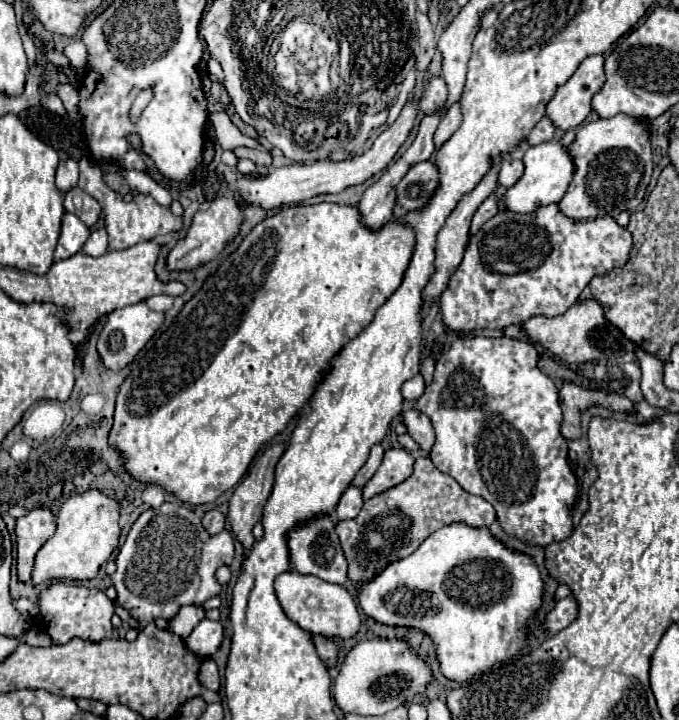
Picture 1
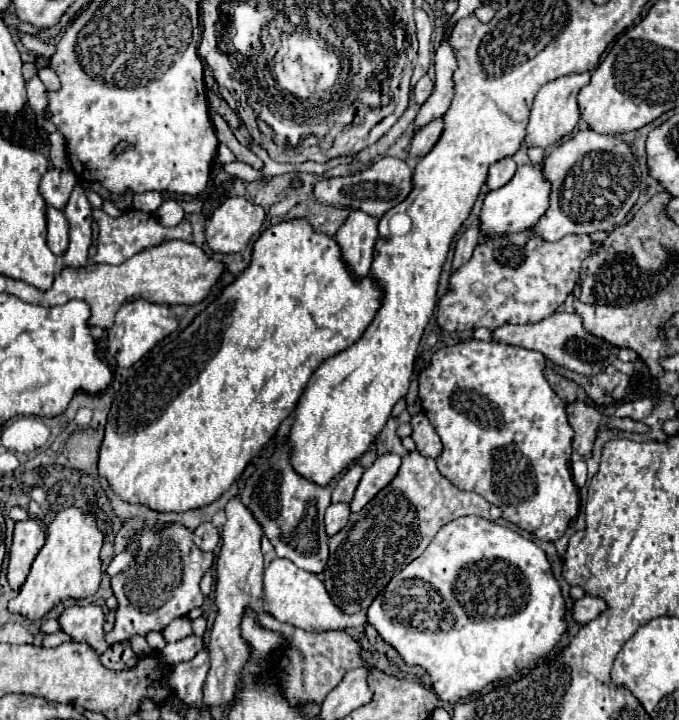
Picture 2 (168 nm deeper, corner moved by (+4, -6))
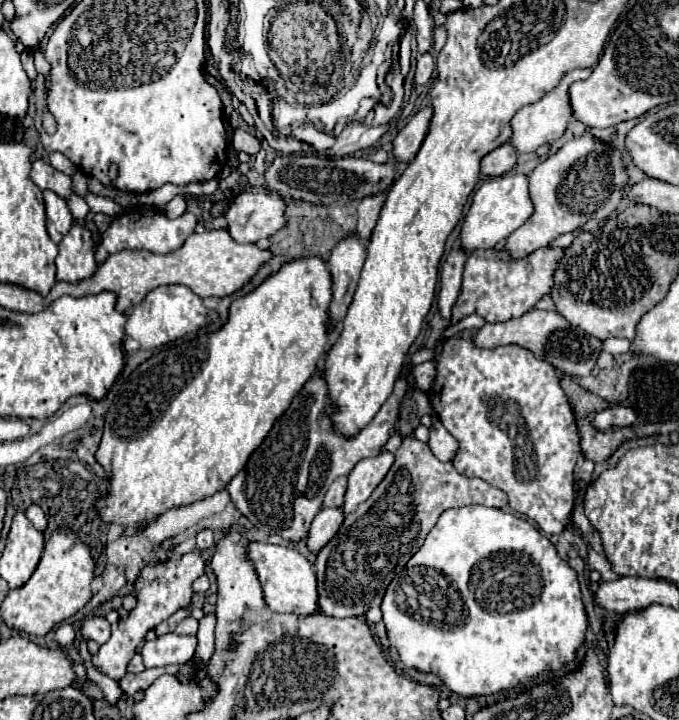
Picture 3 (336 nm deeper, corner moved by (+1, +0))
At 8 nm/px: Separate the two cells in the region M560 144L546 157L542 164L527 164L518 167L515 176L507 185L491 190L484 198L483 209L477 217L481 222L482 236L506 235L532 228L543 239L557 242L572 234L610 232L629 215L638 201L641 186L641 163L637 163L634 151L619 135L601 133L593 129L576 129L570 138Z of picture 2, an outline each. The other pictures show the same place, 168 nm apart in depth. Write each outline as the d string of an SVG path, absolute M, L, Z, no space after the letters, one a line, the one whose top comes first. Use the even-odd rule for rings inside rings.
M590 128L576 129L568 140L559 143L542 163L546 179L551 180L550 204L541 220L533 226L533 231L550 242L560 241L572 234L590 235L595 232L613 231L629 215L644 188L644 184L641 186L641 171L639 171L642 165L637 163L634 151L619 135L599 134Z
M527 164L518 167L515 176L507 185L491 190L484 198L483 209L477 217L481 222L482 236L506 235L533 228L547 211L550 204L551 180L546 179L543 164Z

